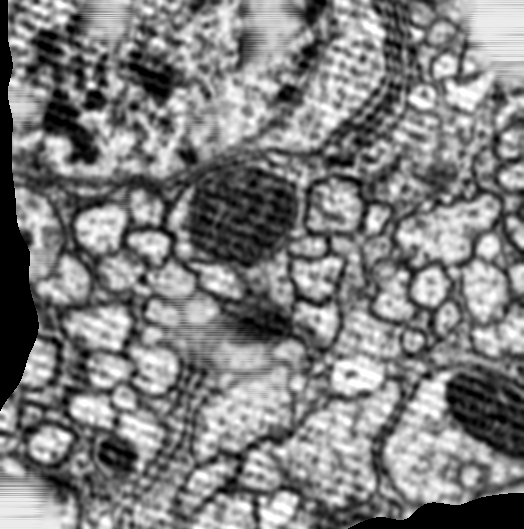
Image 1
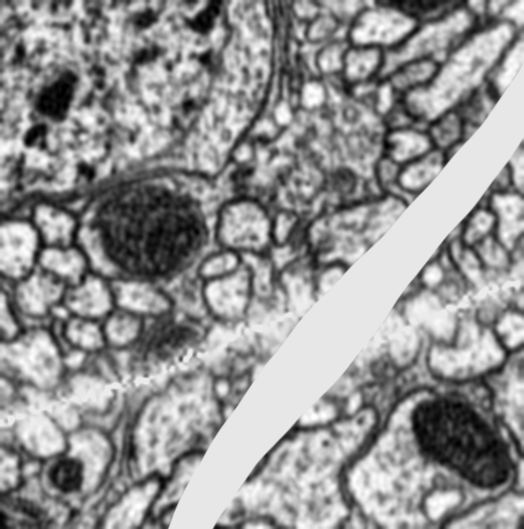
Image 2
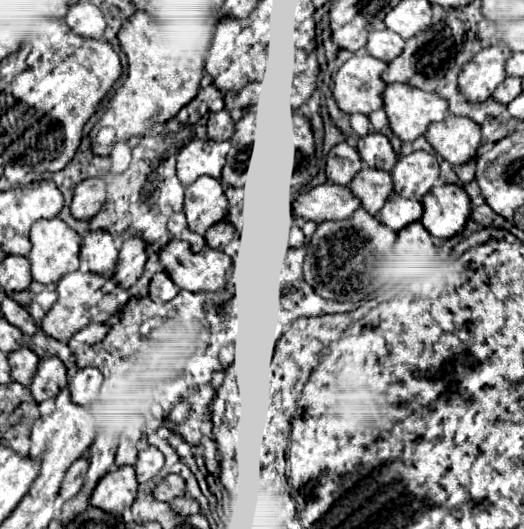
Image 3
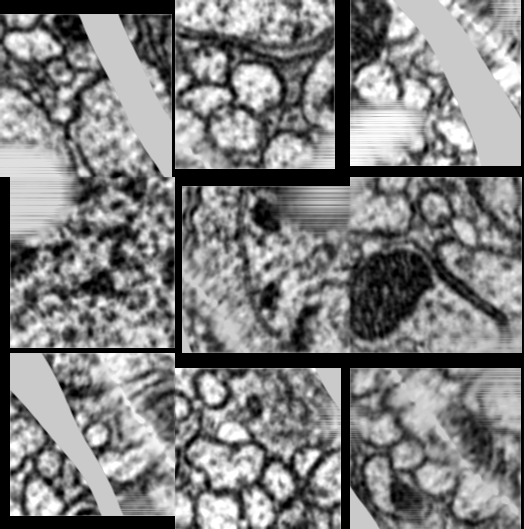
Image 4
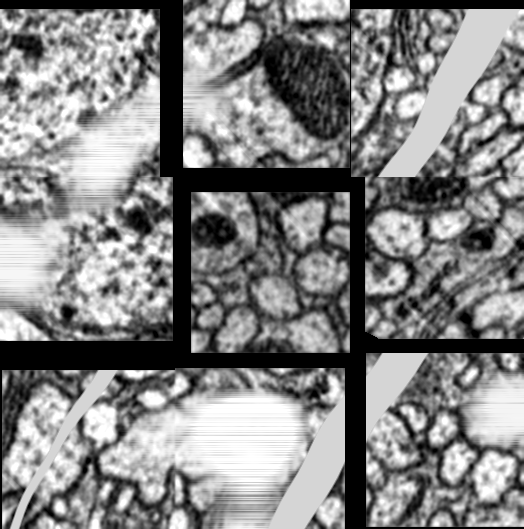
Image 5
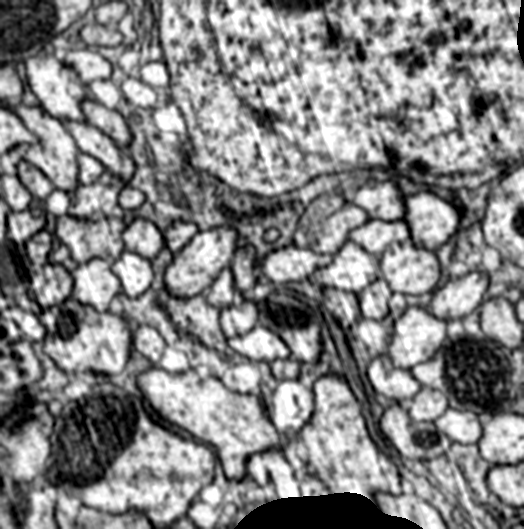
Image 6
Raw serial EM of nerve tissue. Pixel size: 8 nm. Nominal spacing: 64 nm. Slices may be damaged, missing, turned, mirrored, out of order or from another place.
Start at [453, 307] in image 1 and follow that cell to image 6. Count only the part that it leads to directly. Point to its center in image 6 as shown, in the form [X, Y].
[151, 346]

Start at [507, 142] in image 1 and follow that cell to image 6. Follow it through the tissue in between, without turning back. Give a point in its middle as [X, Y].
[90, 170]

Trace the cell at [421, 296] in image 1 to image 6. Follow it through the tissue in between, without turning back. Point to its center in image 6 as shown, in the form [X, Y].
[134, 272]

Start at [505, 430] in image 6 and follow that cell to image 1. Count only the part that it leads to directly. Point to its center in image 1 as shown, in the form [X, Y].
[50, 445]

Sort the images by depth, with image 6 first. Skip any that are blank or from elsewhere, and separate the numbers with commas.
6, 5, 4, 3, 2, 1

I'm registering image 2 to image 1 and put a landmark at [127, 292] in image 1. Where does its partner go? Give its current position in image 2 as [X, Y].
[40, 314]

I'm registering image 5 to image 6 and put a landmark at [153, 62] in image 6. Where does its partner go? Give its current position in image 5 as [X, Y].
[400, 66]

